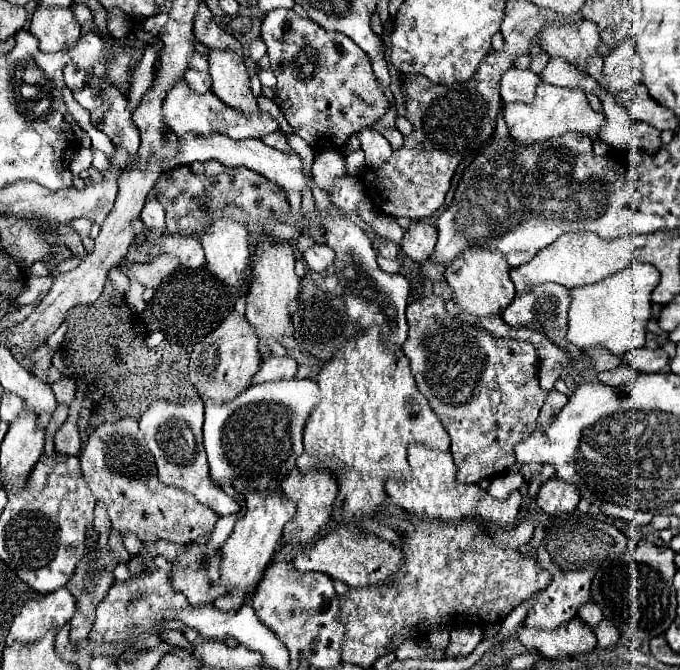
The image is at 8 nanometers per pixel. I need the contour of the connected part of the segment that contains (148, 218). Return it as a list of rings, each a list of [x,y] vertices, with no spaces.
[[[148,198],[142,212],[140,212],[140,220],[154,230],[162,230],[164,228],[164,208],[156,198]]]

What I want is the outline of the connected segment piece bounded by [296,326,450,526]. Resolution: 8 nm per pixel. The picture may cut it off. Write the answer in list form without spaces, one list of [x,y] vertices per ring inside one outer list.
[[[370,326],[370,328],[364,328],[362,332],[358,332],[354,338],[350,338],[340,350],[334,352],[334,356],[320,368],[318,376],[316,376],[316,382],[318,382],[318,388],[320,388],[320,402],[314,406],[314,410],[310,412],[308,420],[306,420],[306,426],[304,426],[304,454],[298,456],[296,464],[302,472],[308,472],[308,470],[320,470],[320,468],[326,468],[330,470],[336,480],[338,480],[338,486],[340,486],[340,494],[336,496],[334,500],[334,512],[332,512],[332,518],[334,520],[342,520],[342,522],[350,522],[350,524],[356,524],[364,518],[364,516],[372,516],[380,504],[384,502],[386,498],[386,492],[384,492],[384,478],[410,478],[410,466],[406,464],[406,448],[410,442],[420,442],[424,446],[430,446],[432,450],[442,450],[442,452],[450,452],[450,437],[446,428],[442,426],[442,422],[438,420],[438,416],[434,414],[434,410],[428,406],[428,400],[420,394],[420,390],[416,388],[416,382],[414,382],[414,376],[410,372],[410,362],[408,358],[402,354],[402,352],[392,352],[386,348],[386,344],[380,340],[380,332],[378,332],[378,326]]]

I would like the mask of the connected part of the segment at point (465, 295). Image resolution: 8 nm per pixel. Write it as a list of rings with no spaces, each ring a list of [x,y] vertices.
[[[468,248],[464,250],[448,268],[446,268],[446,280],[450,288],[454,290],[456,304],[478,318],[482,316],[496,316],[500,314],[516,296],[514,284],[510,280],[510,266],[506,258],[498,250],[492,248]]]

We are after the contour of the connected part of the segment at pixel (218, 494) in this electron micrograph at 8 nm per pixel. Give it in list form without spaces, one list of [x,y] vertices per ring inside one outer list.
[[[192,394],[184,402],[170,402],[170,400],[156,400],[148,406],[146,412],[138,418],[140,430],[148,442],[150,452],[154,454],[156,468],[158,468],[158,478],[164,484],[178,486],[210,510],[214,510],[218,516],[228,516],[228,514],[238,514],[240,504],[228,496],[220,486],[214,484],[208,472],[208,462],[206,462],[206,452],[202,446],[202,422],[204,422],[204,406],[198,394]]]

